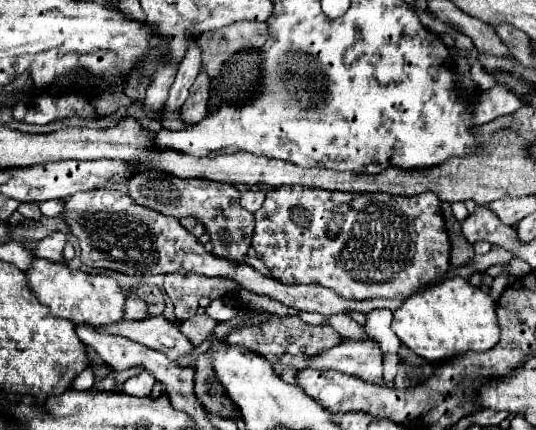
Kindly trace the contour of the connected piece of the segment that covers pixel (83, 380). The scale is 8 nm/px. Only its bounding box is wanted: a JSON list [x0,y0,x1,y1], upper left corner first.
[72,368,94,390]

